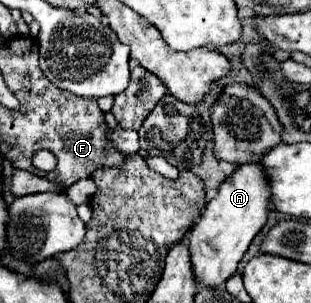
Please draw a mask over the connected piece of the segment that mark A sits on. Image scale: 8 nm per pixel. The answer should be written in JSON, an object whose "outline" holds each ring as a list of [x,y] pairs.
{"outline":[[[259,159],[239,165],[235,173],[221,183],[217,195],[207,203],[199,223],[193,227],[187,239],[197,281],[203,281],[207,287],[215,287],[225,283],[225,279],[237,271],[237,265],[249,249],[253,237],[267,223],[271,207],[271,187],[267,183],[267,171]]]}

